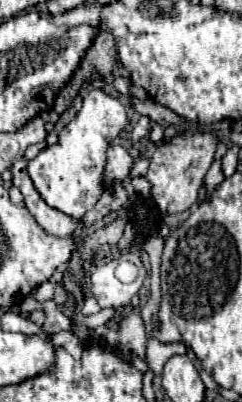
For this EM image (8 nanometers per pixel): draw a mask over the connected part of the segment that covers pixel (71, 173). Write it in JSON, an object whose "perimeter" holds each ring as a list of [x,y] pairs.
{"perimeter":[[[119,102],[119,122],[97,122],[95,116],[89,118],[81,110],[73,118],[73,122],[69,122],[59,132],[57,144],[43,148],[37,154],[37,158],[29,160],[27,164],[29,176],[37,192],[41,194],[41,198],[49,206],[81,220],[81,216],[99,200],[103,192],[101,178],[103,178],[103,168],[105,168],[105,152],[125,126],[127,126],[127,116],[125,116],[125,106],[121,102]]]}

